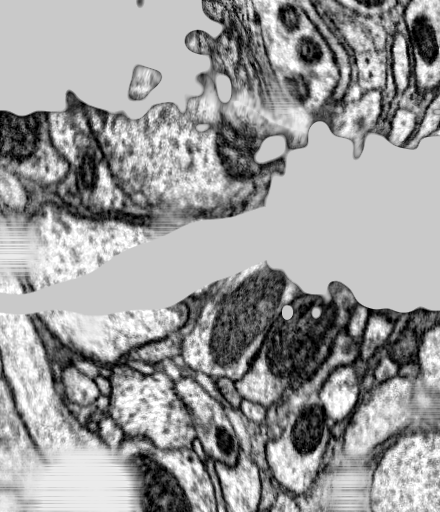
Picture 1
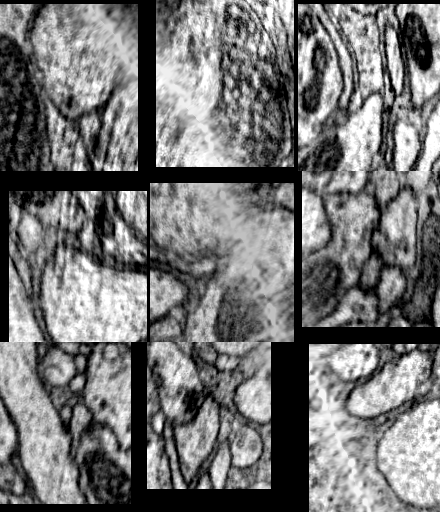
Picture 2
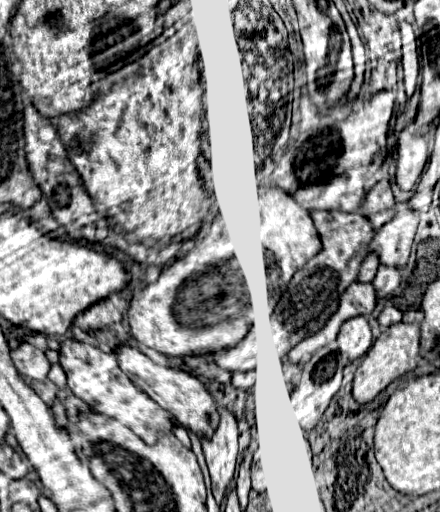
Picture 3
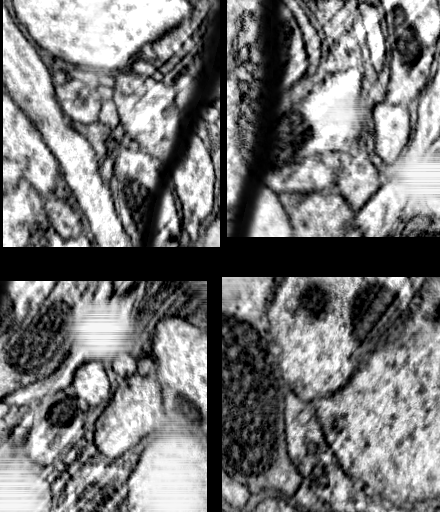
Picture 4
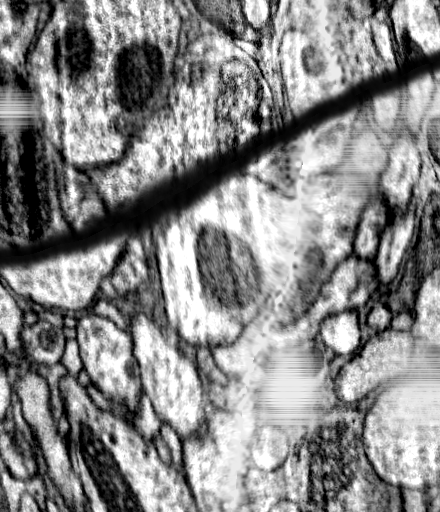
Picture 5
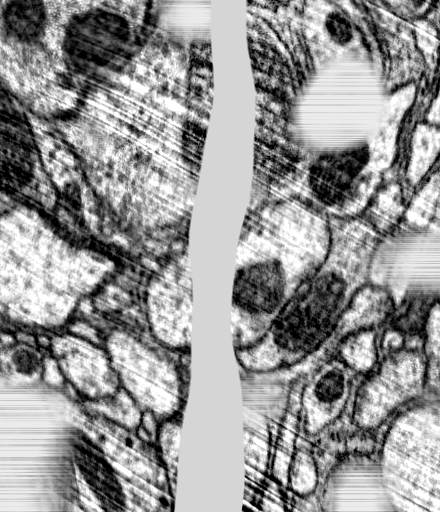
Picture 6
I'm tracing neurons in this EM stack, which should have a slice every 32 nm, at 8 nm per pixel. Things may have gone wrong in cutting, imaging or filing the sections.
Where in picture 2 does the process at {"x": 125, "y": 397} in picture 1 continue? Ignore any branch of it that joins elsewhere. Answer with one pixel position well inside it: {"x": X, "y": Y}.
{"x": 117, "y": 386}

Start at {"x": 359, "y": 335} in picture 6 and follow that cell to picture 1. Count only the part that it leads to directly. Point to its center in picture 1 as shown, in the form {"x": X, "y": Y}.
{"x": 339, "y": 397}

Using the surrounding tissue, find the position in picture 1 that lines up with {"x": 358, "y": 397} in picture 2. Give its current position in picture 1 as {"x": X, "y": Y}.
{"x": 349, "y": 437}

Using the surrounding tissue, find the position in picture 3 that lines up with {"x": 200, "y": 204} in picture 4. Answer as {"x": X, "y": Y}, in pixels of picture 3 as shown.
{"x": 223, "y": 471}

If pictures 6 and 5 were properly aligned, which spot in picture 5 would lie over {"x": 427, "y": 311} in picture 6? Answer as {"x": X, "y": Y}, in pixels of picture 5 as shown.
{"x": 417, "y": 287}

